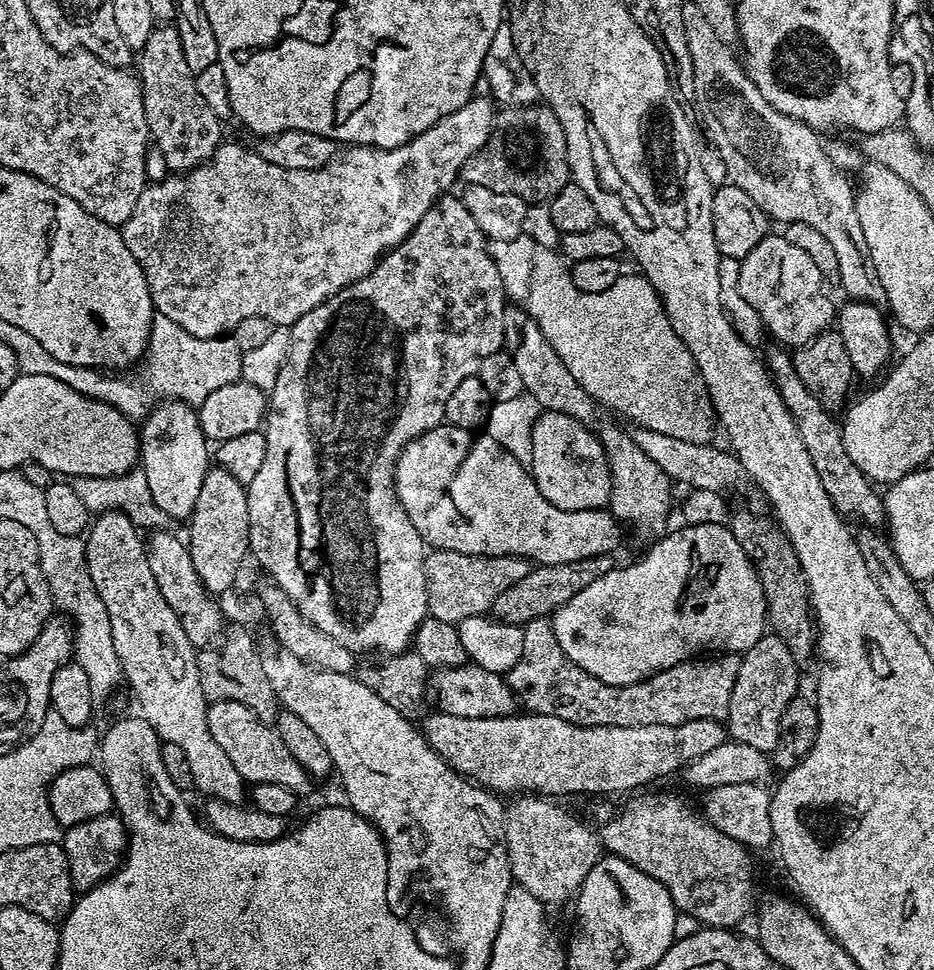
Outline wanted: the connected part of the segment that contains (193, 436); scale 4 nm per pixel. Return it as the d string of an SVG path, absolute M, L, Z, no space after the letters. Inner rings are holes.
M171 398L157 404L160 405L143 417L144 425L141 423L138 428L138 464L146 474L146 486L150 486L150 494L156 505L173 521L187 521L194 510L194 502L198 502L198 490L202 490L204 473L210 467L210 444L193 405Z

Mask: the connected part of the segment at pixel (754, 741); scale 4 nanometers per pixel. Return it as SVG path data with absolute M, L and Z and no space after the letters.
M765 634L761 640L754 642L750 650L740 656L738 678L734 678L734 691L730 694L730 710L726 721L726 732L733 741L745 743L754 749L771 754L778 746L778 734L782 714L786 706L797 699L796 687L800 684L801 669L794 654L774 634Z

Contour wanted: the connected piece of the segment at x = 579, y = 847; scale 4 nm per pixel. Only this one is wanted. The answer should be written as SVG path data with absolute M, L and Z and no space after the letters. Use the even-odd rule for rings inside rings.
M524 794L511 800L505 807L504 837L513 881L550 906L566 899L568 901L573 899L580 891L586 874L603 855L604 847L600 843L599 835L551 799L534 794Z

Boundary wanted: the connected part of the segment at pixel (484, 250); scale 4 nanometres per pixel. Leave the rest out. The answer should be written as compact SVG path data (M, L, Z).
M441 195L434 201L430 210L422 214L422 222L401 244L384 253L376 267L358 282L338 290L326 302L314 306L310 314L302 314L298 322L290 325L290 346L282 370L278 370L278 382L274 382L270 393L270 407L266 412L266 423L262 431L266 438L266 459L258 474L246 486L248 489L248 546L251 555L269 572L271 583L276 584L302 610L302 614L322 634L335 638L346 650L357 654L391 654L409 651L419 624L428 616L426 598L426 574L424 539L414 530L410 514L402 506L396 493L396 463L402 450L414 438L426 430L444 423L446 401L450 394L466 378L477 375L482 366L482 358L504 348L504 310L506 297L502 274L488 253L489 241L478 230L478 222L470 218L463 199L459 195Z

